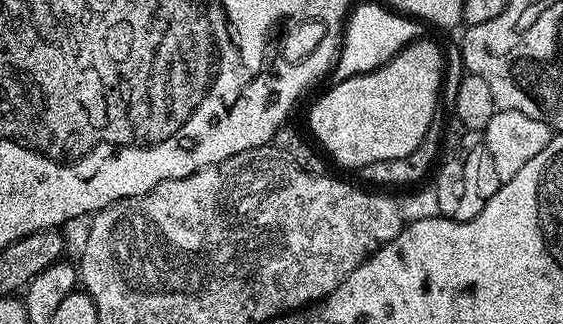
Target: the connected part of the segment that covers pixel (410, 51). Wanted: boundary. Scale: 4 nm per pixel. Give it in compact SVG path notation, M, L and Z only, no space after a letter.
M421 37L381 67L350 76L314 101L309 111L312 138L323 151L325 146L324 154L341 167L364 169L375 161L407 157L407 153L423 141L433 114L439 108L440 49L427 37Z

